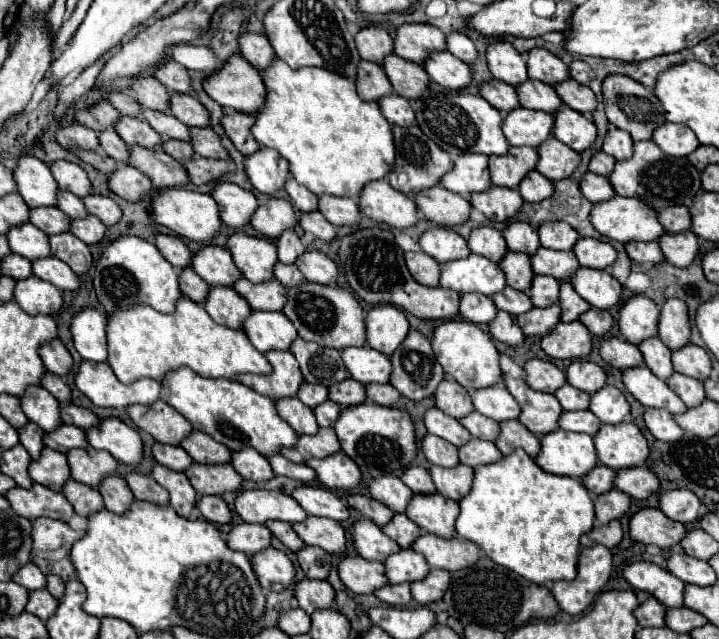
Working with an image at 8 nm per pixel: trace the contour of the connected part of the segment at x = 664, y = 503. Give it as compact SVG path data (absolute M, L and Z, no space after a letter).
M672 489L658 495L658 509L672 521L692 523L698 519L700 499L688 489Z

